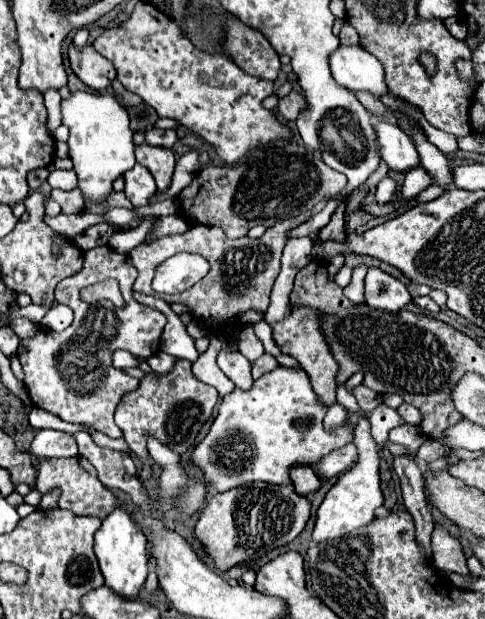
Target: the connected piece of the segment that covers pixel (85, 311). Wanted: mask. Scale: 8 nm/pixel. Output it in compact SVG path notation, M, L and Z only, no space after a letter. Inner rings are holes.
M97 246L89 252L85 252L83 268L81 272L61 280L55 288L55 300L75 310L73 324L63 332L49 332L39 330L33 340L23 340L29 350L27 354L21 354L21 366L25 372L25 386L29 392L31 402L53 414L59 416L65 422L73 424L91 424L97 432L103 432L111 438L121 438L121 430L113 422L115 408L125 392L137 390L139 380L127 376L125 372L113 368L111 354L115 350L127 350L139 356L151 356L159 350L161 334L167 324L167 318L163 312L139 304L131 296L131 286L137 278L137 268L131 264L127 254L119 254L109 246ZM105 278L129 278L129 290L121 288L127 300L127 306L123 310L113 308L101 308L101 306L89 306L81 302L79 292L85 286L91 286Z

